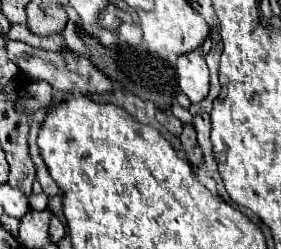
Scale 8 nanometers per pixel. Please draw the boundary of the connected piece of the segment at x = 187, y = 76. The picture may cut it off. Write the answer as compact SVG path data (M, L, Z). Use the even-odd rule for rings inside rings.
M190 51L182 57L178 57L176 65L178 73L178 85L182 93L188 95L192 103L198 103L208 93L208 65L204 57L200 57L200 51Z

